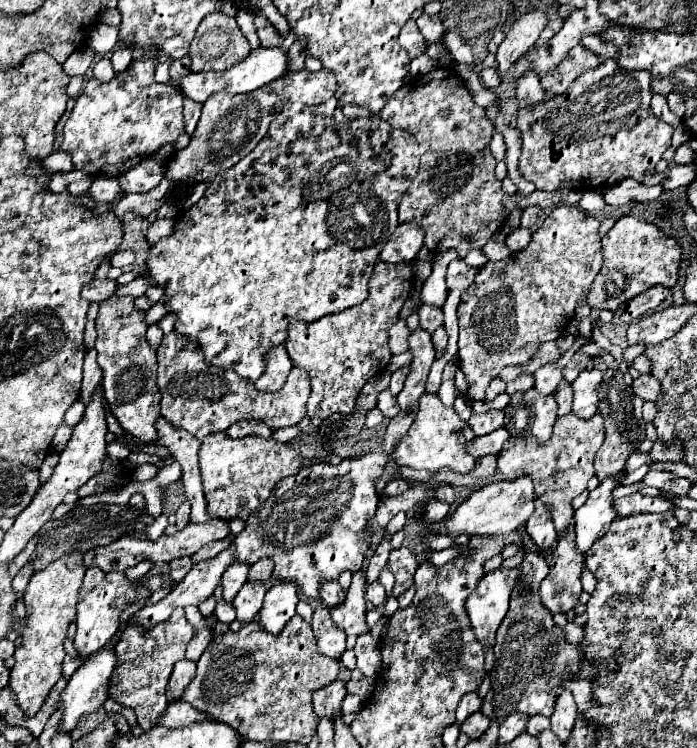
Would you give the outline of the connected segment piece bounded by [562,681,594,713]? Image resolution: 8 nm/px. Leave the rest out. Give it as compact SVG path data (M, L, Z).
M590 681L566 683L566 687L562 687L562 689L572 691L572 695L574 695L574 699L576 699L576 705L578 705L578 711L580 711L580 713L584 713L586 709L592 707L594 695L592 695L592 685L590 685Z

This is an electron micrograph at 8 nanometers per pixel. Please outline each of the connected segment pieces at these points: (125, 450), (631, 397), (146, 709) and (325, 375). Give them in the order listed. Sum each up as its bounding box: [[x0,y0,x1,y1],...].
[[108,441,132,461],[596,369,646,481],[110,609,194,731],[286,261,414,417]]

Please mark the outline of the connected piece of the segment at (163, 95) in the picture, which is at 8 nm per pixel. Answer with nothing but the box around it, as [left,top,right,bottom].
[60,59,184,177]

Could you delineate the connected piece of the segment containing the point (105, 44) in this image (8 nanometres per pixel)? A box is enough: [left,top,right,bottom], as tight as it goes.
[88,23,118,55]

